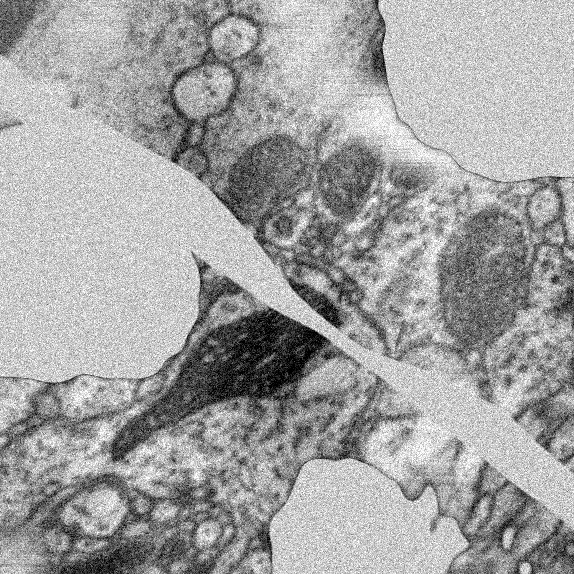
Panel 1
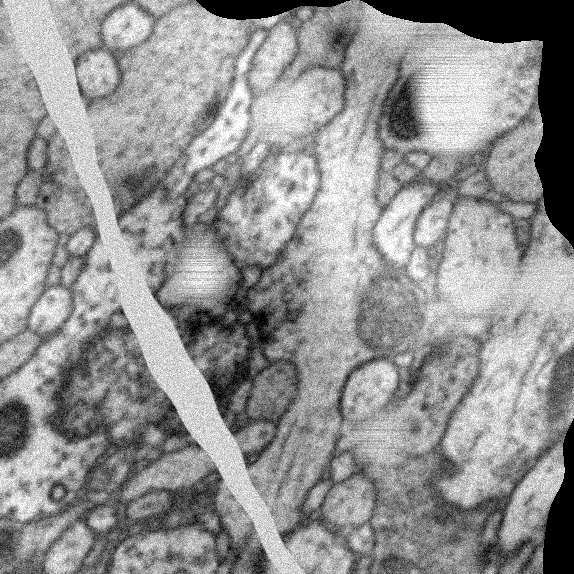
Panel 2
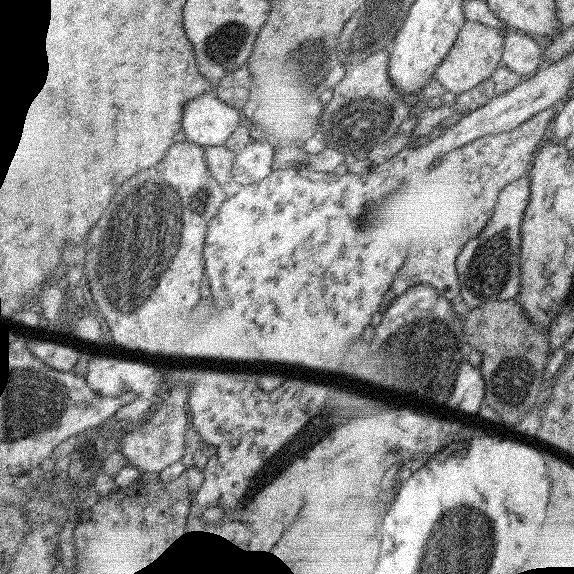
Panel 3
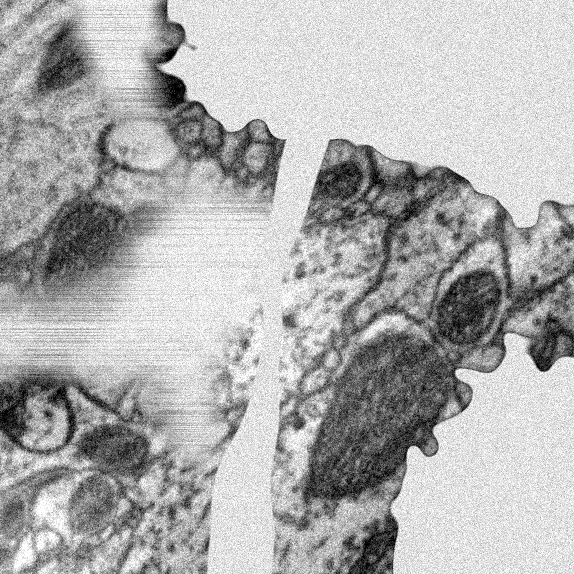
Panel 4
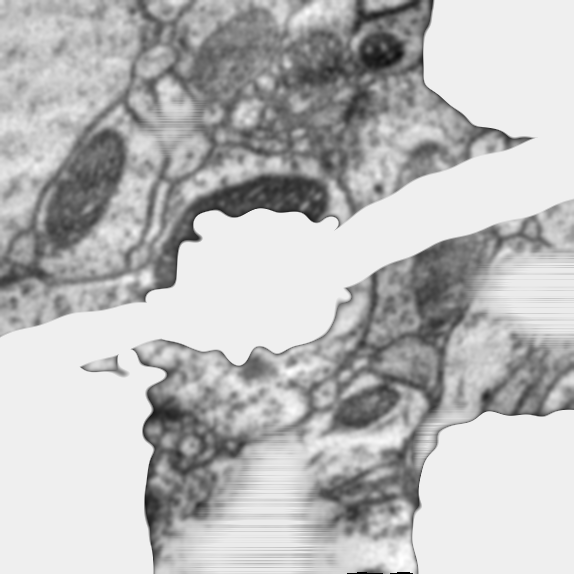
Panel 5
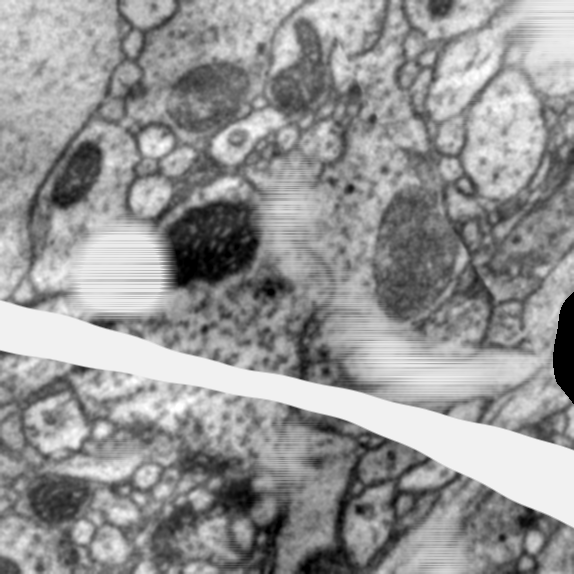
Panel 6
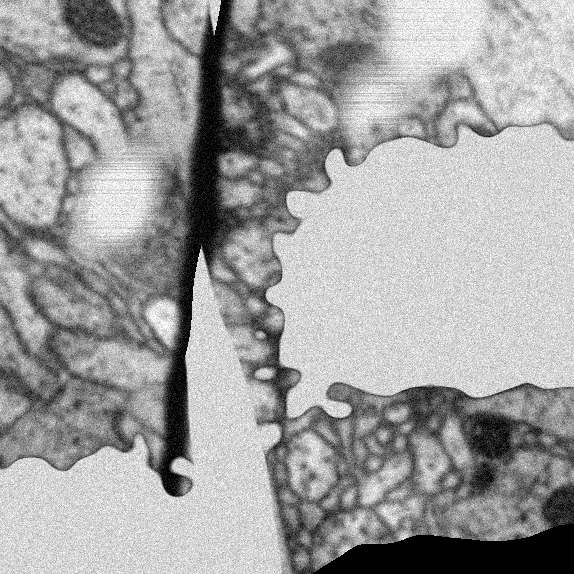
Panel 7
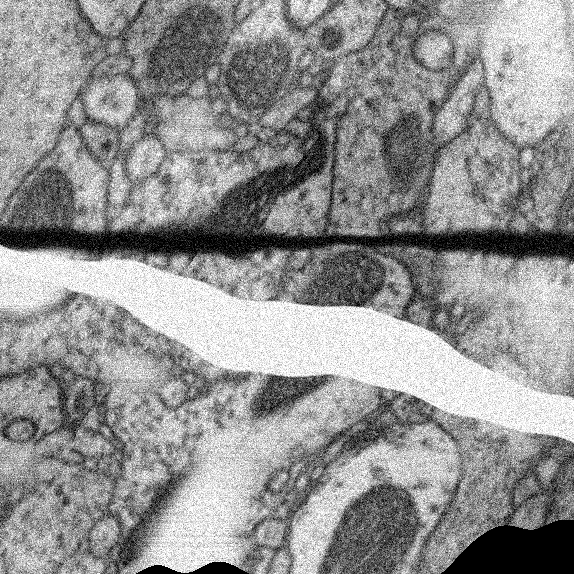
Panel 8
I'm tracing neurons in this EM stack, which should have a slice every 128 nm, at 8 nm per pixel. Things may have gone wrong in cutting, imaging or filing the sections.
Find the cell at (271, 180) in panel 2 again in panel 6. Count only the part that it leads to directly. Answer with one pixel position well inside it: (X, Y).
(326, 143)

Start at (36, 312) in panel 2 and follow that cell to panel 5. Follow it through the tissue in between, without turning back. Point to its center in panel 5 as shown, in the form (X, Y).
(193, 150)

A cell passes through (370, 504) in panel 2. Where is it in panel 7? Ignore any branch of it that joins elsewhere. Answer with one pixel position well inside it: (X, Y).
(157, 407)

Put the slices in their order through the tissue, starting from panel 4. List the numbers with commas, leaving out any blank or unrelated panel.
4, 3, 8, 5, 1, 6, 7, 2

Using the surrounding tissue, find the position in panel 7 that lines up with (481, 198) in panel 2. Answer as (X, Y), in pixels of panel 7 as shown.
(29, 124)

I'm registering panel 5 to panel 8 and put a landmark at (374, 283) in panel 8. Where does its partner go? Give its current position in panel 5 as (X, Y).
(389, 412)

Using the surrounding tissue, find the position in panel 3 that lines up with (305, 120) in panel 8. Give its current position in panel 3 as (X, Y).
(411, 151)

